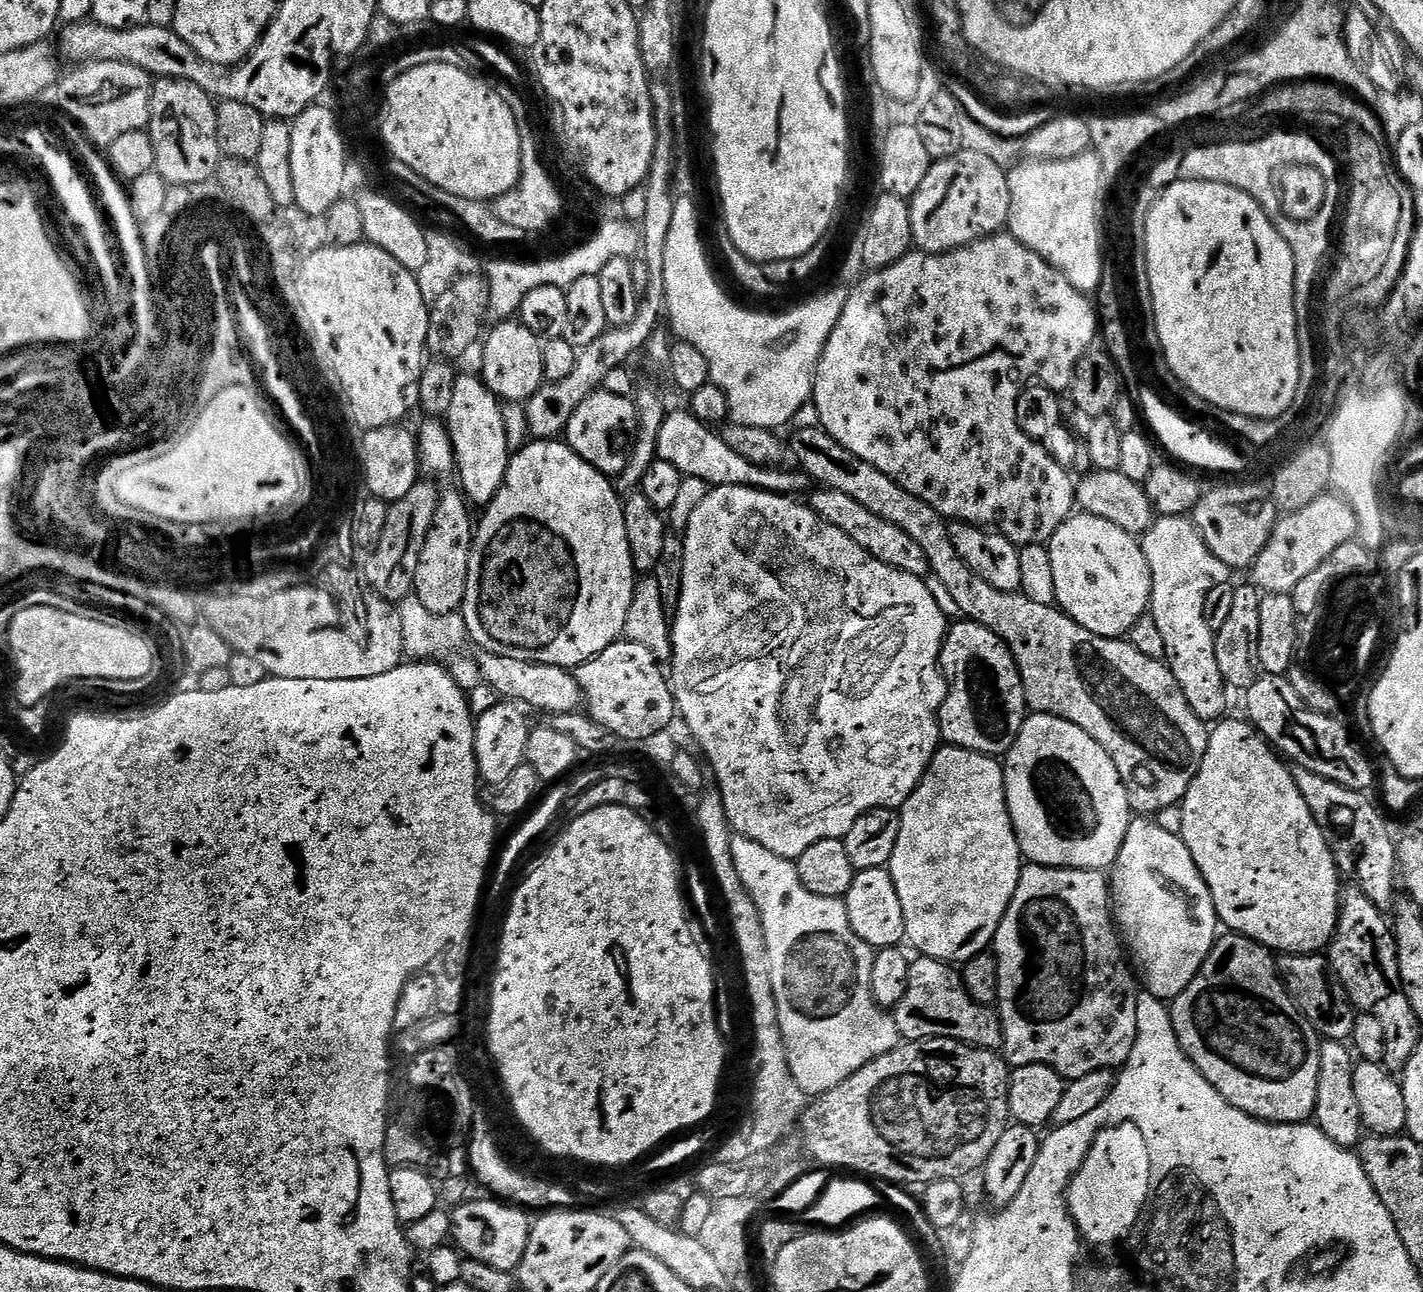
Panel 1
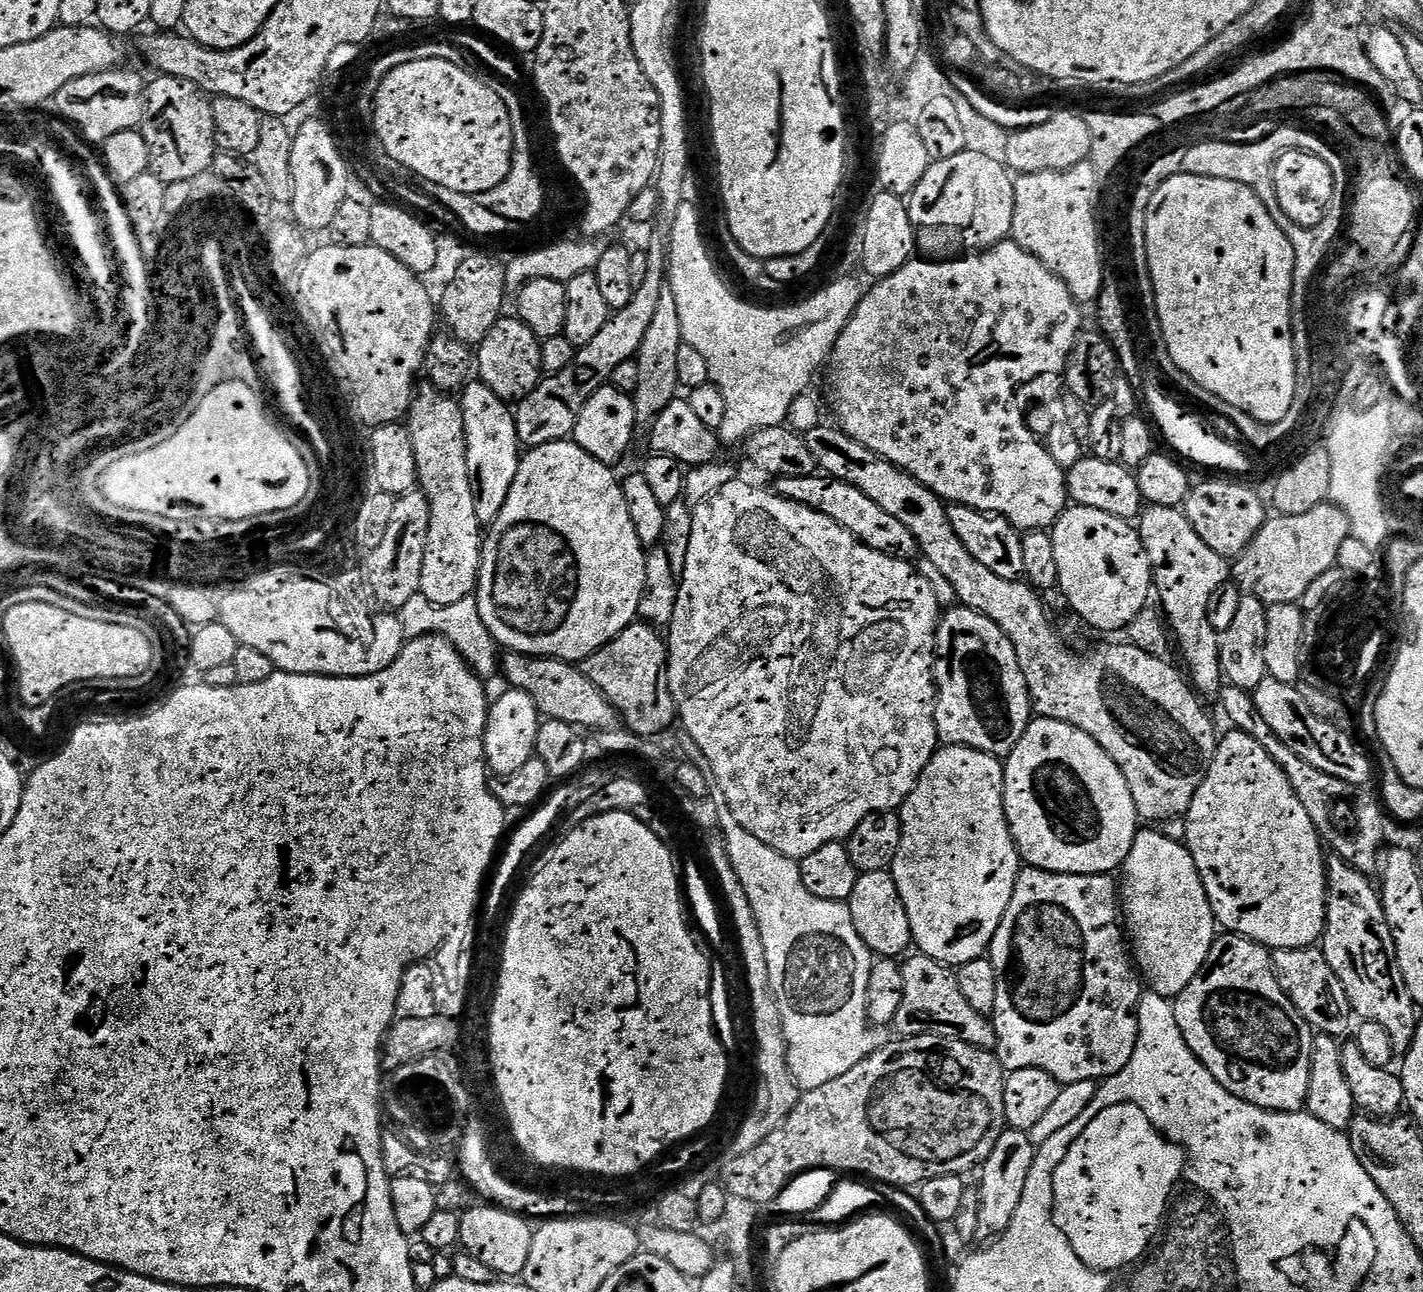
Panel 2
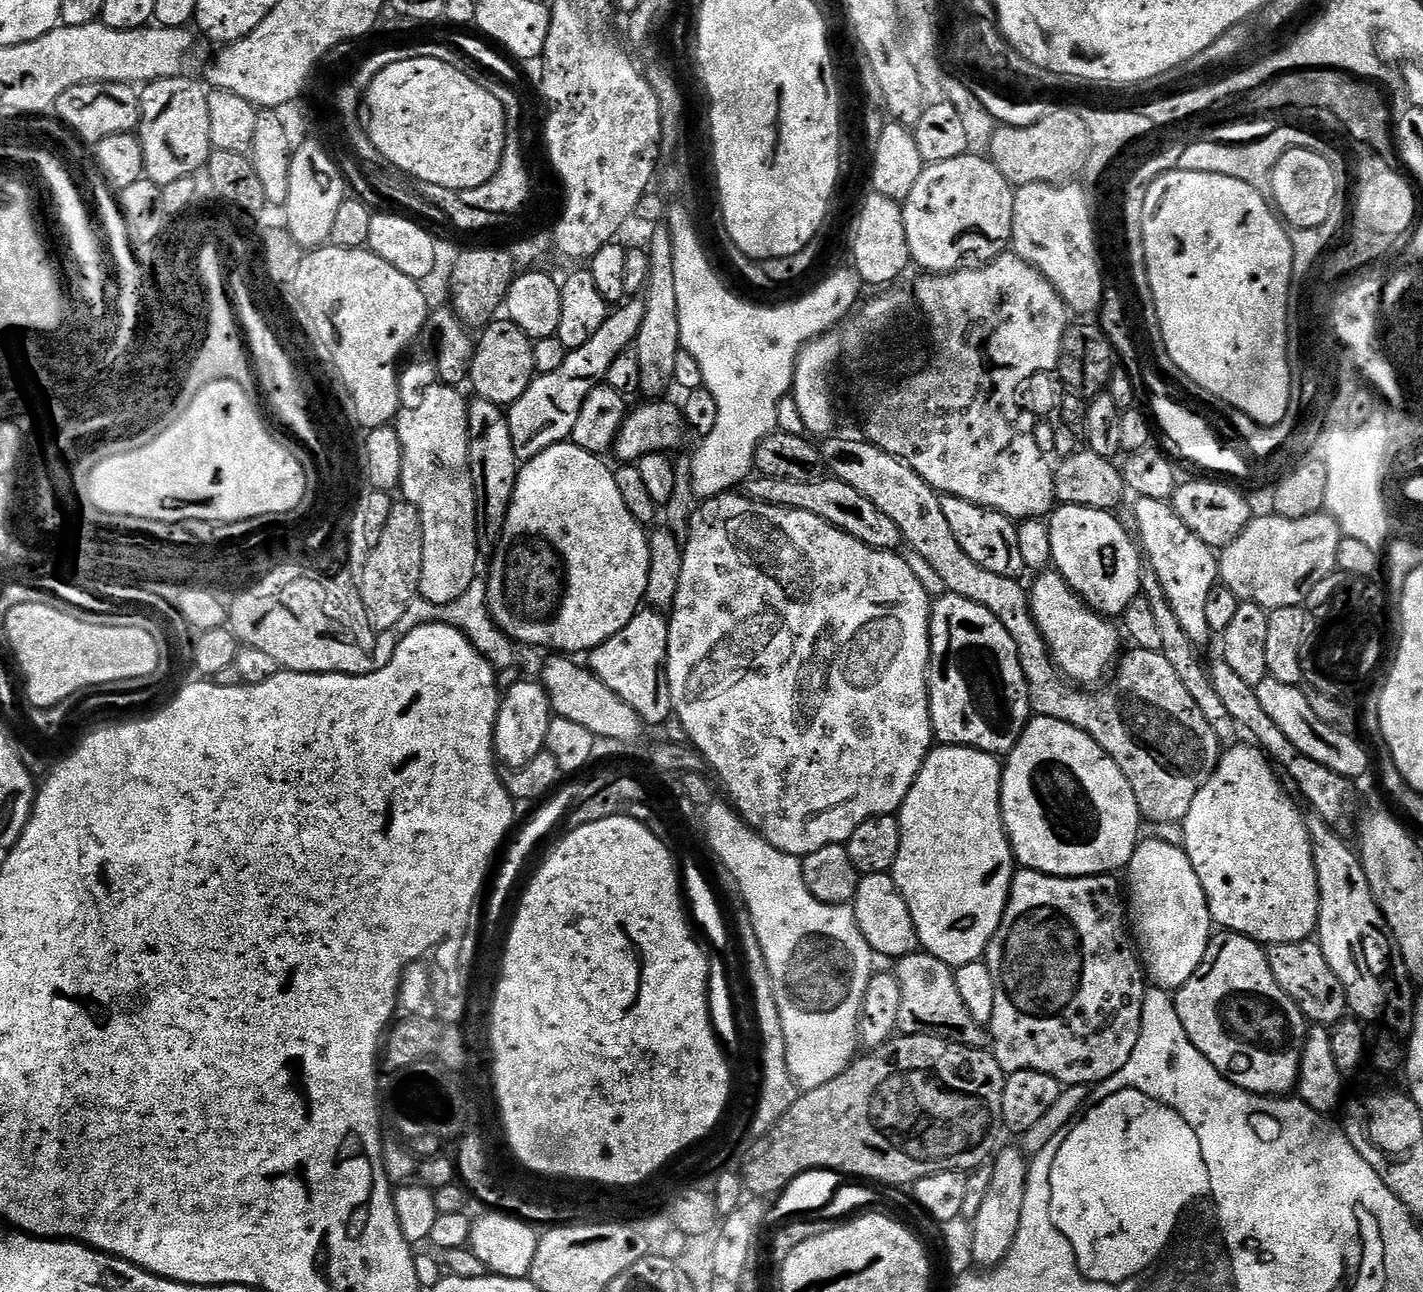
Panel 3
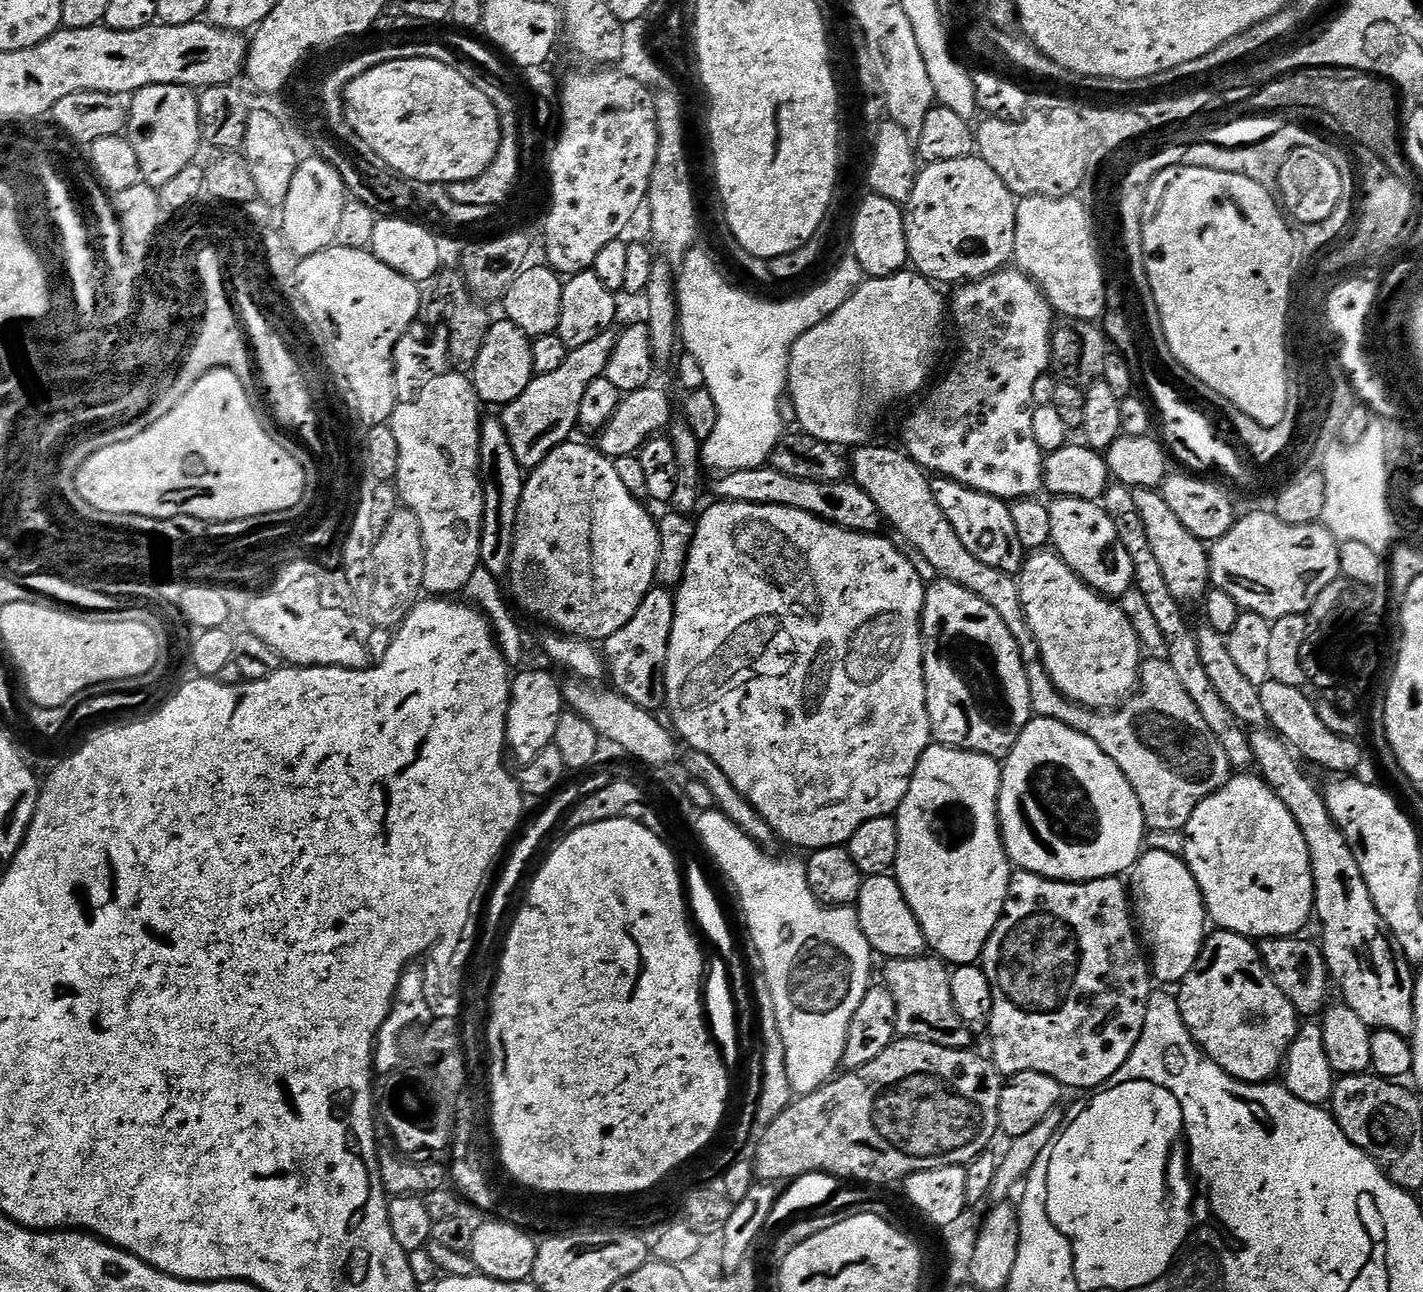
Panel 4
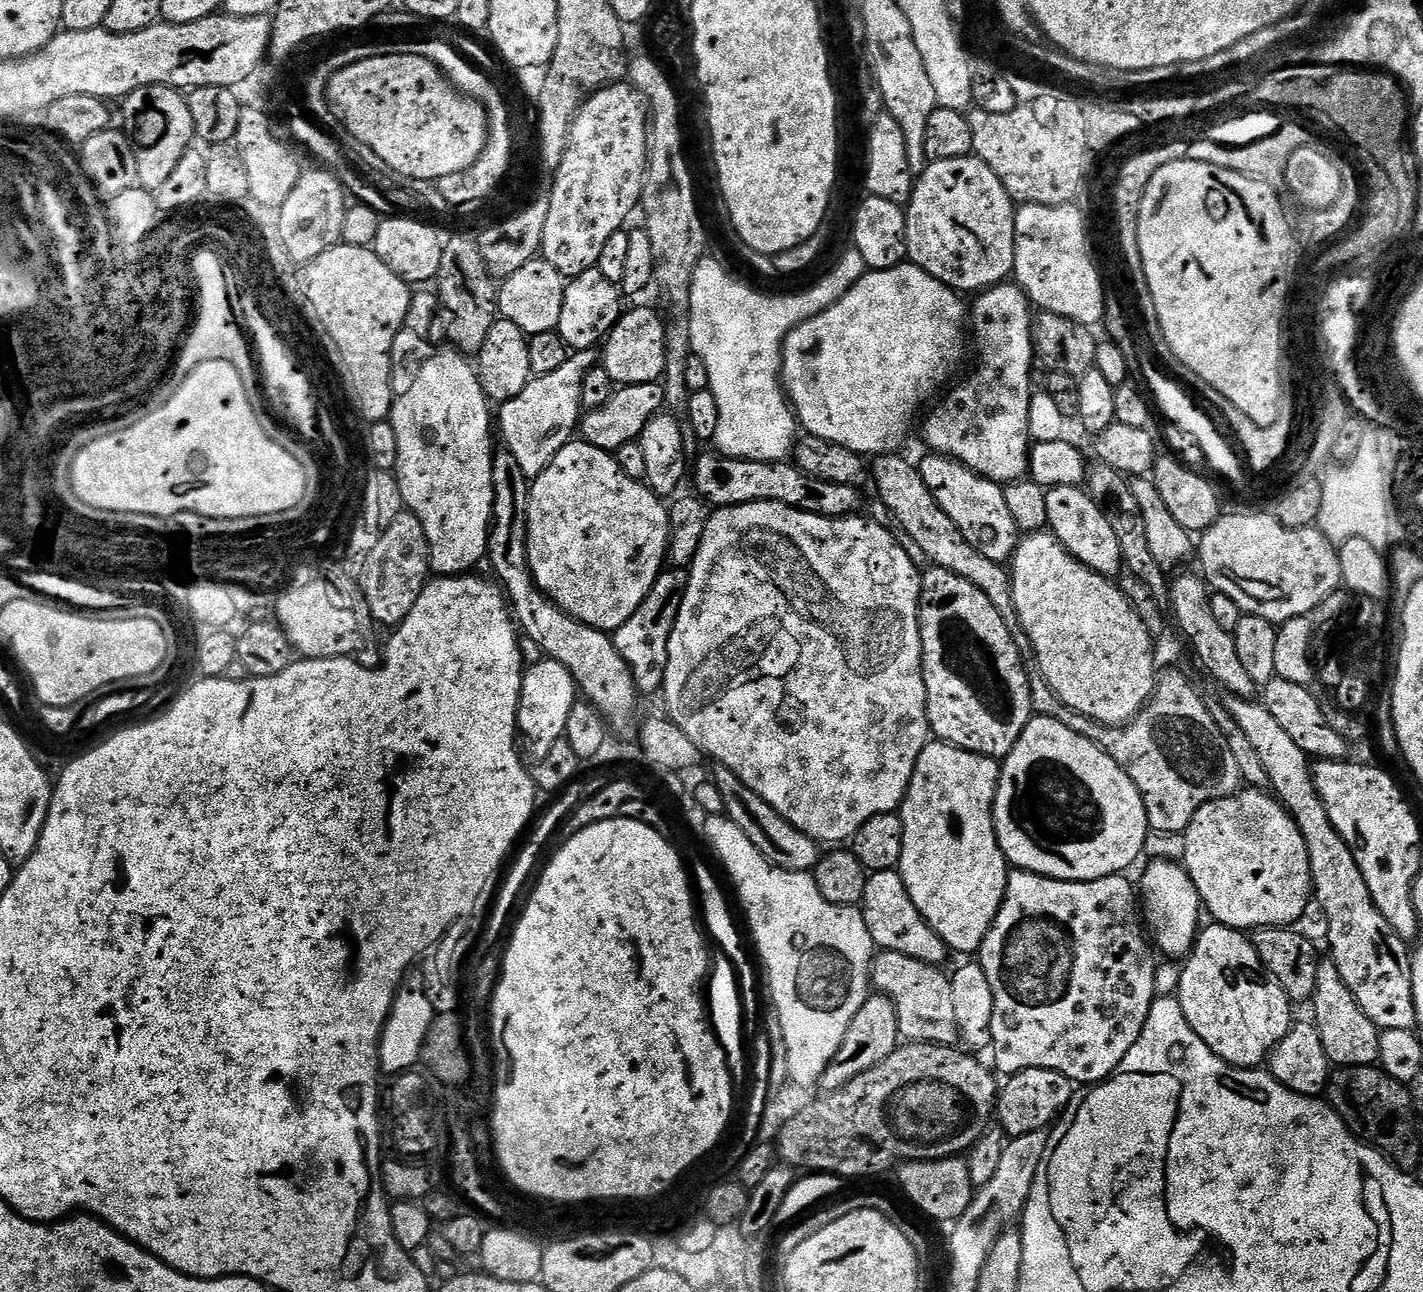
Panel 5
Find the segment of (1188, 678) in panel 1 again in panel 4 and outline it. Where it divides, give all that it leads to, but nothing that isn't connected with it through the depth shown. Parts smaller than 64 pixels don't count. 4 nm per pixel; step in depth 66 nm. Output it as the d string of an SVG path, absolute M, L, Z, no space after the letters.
M1138 488L1134 491L1134 503L1138 506L1138 514L1142 514L1142 522L1146 522L1146 535L1150 537L1150 546L1166 578L1166 586L1170 586L1170 594L1182 602L1188 600L1203 601L1210 588L1209 549L1205 541L1194 538L1170 506L1166 506L1163 495L1151 488Z

